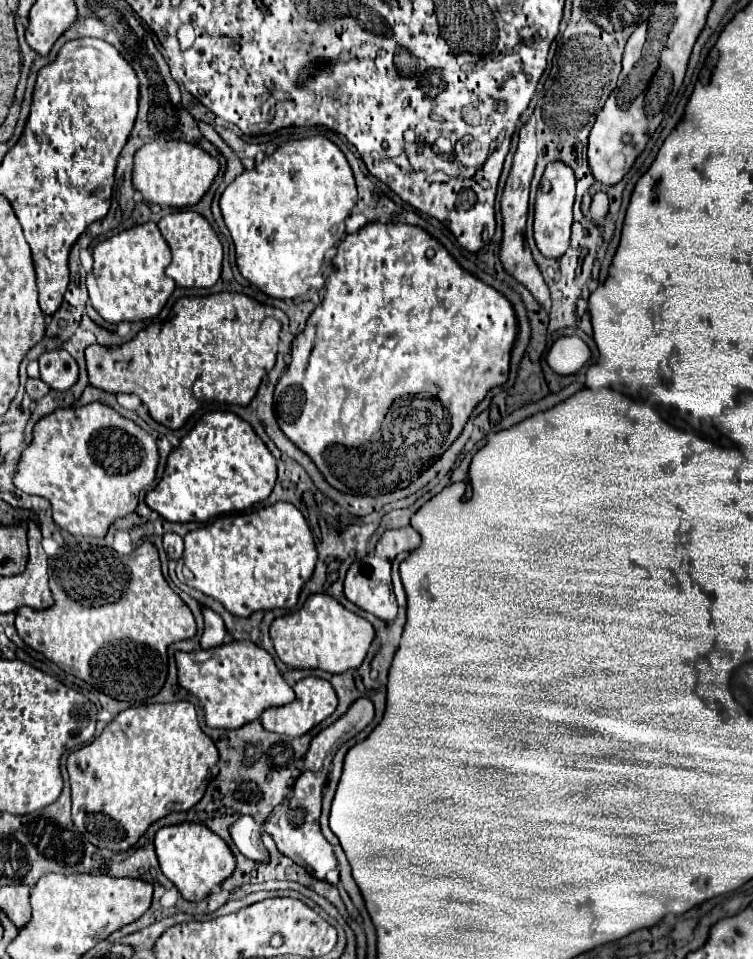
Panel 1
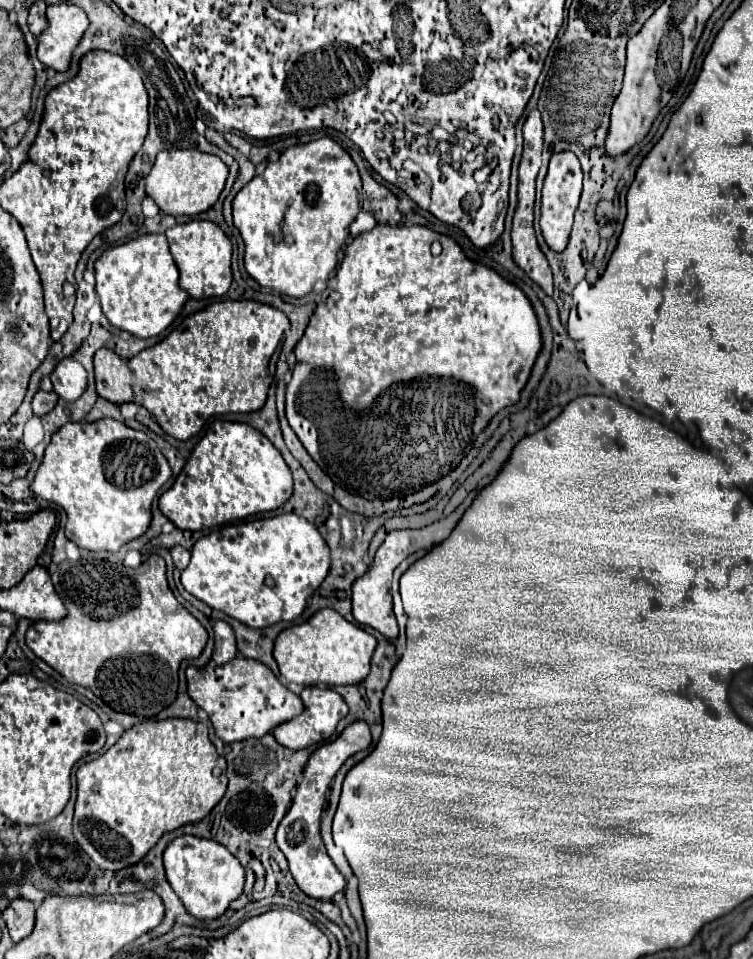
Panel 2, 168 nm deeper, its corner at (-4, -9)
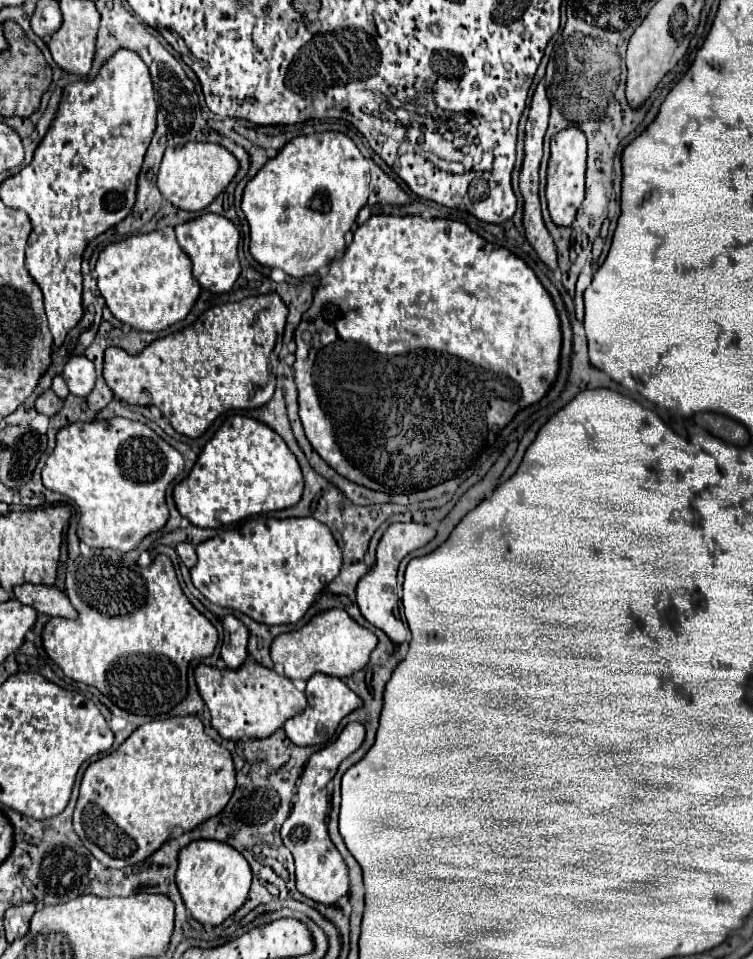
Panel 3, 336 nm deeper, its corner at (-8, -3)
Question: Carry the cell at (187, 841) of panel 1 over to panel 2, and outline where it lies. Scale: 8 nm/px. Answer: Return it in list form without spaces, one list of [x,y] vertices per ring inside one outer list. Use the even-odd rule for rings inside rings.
[[[198,836],[174,838],[164,850],[164,868],[172,890],[178,894],[186,910],[200,920],[222,916],[228,904],[242,894],[244,868],[238,858],[234,858],[222,844],[216,844],[216,840],[204,840]]]

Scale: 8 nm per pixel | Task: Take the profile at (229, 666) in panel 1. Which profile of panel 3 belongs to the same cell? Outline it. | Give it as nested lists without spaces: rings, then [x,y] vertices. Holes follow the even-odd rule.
[[[246,662],[238,670],[218,670],[200,664],[194,670],[194,676],[198,692],[210,710],[210,724],[226,740],[268,738],[268,734],[274,734],[288,718],[300,714],[306,706],[304,692],[296,690],[290,678],[280,676],[258,662]]]

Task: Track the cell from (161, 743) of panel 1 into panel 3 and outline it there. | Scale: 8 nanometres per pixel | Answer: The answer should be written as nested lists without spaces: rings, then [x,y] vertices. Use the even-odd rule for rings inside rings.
[[[198,716],[148,722],[116,752],[86,768],[74,810],[74,832],[106,868],[126,868],[152,856],[170,838],[172,826],[190,832],[220,814],[234,786],[230,752],[204,732]]]

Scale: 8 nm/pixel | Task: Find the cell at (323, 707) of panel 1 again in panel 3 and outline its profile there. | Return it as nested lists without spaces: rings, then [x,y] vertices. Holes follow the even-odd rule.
[[[314,674],[308,680],[306,686],[306,698],[308,698],[308,706],[304,712],[300,712],[298,716],[292,716],[286,724],[284,724],[284,732],[288,734],[288,738],[292,742],[296,742],[296,746],[312,746],[312,744],[322,744],[326,742],[338,728],[340,720],[350,714],[352,710],[362,706],[362,698],[358,694],[354,694],[340,678],[334,676],[324,676],[324,674]]]

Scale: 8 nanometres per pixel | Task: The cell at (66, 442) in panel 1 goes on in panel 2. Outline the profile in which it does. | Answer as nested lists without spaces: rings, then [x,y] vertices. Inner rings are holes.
[[[100,418],[100,420],[96,420],[96,422],[82,422],[82,424],[80,424],[80,422],[68,422],[68,424],[64,424],[64,428],[60,428],[58,432],[52,434],[52,440],[50,440],[46,452],[44,452],[44,460],[42,460],[42,464],[40,464],[40,468],[38,468],[36,476],[34,476],[34,480],[32,480],[32,484],[30,484],[30,490],[32,490],[38,498],[44,498],[44,500],[48,500],[48,502],[56,502],[56,504],[60,504],[60,506],[64,508],[64,512],[66,512],[66,516],[68,516],[68,522],[66,522],[64,532],[66,532],[66,538],[68,538],[68,540],[76,542],[80,548],[86,548],[86,550],[118,552],[126,542],[130,542],[130,540],[142,536],[142,534],[148,530],[150,520],[152,520],[152,512],[150,512],[152,500],[158,496],[160,488],[166,484],[166,480],[168,480],[170,476],[172,476],[172,470],[170,470],[170,466],[168,466],[168,460],[162,456],[162,452],[158,450],[156,442],[154,442],[148,434],[144,434],[144,432],[140,432],[140,430],[132,430],[132,428],[128,428],[124,422],[118,422],[118,420],[114,420],[114,418]]]

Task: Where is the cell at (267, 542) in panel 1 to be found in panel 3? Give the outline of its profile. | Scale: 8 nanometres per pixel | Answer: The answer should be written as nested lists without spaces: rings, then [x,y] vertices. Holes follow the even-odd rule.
[[[252,518],[198,544],[196,554],[198,562],[190,568],[194,586],[212,604],[238,610],[268,626],[296,624],[342,566],[332,532],[314,518]]]

